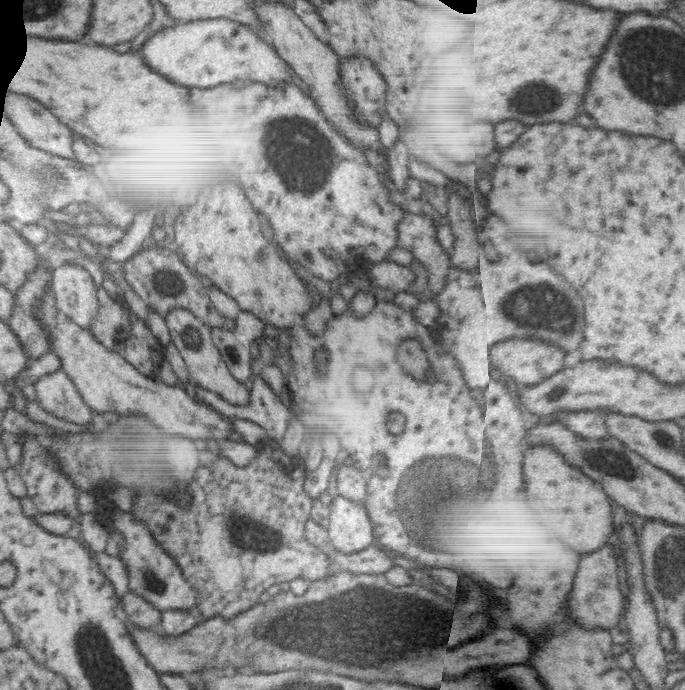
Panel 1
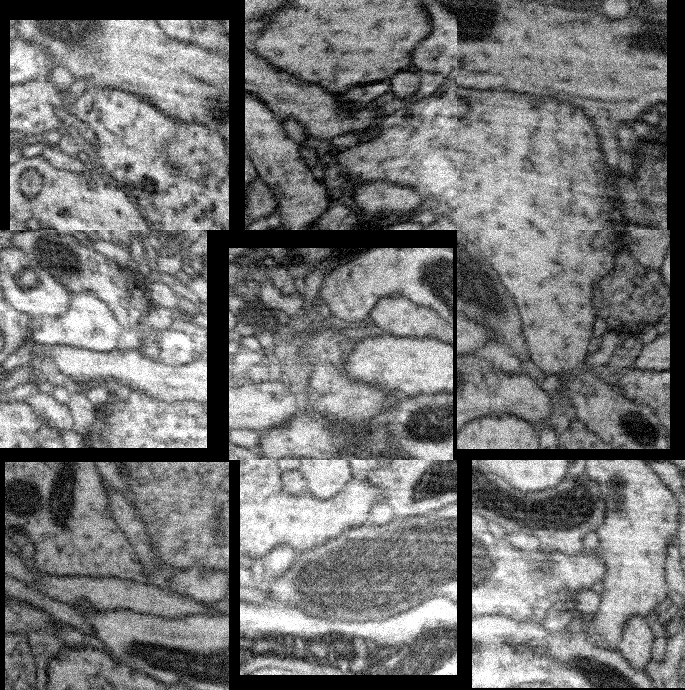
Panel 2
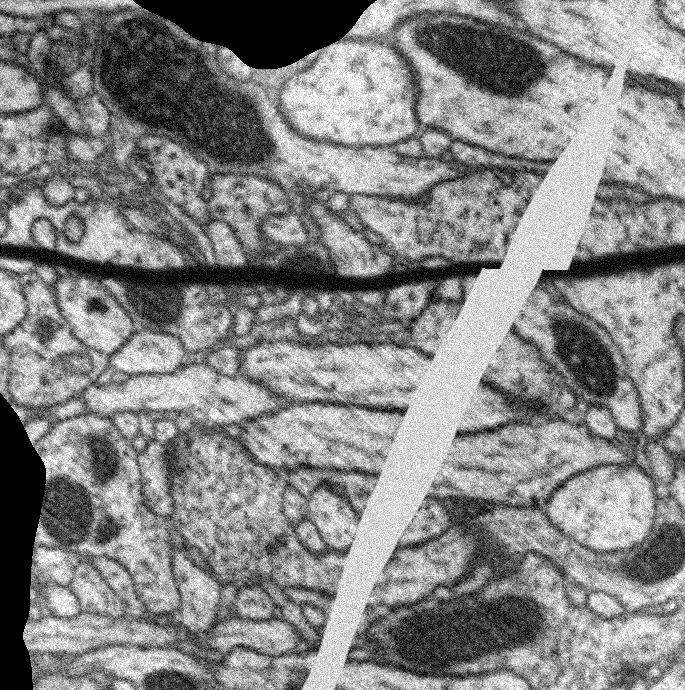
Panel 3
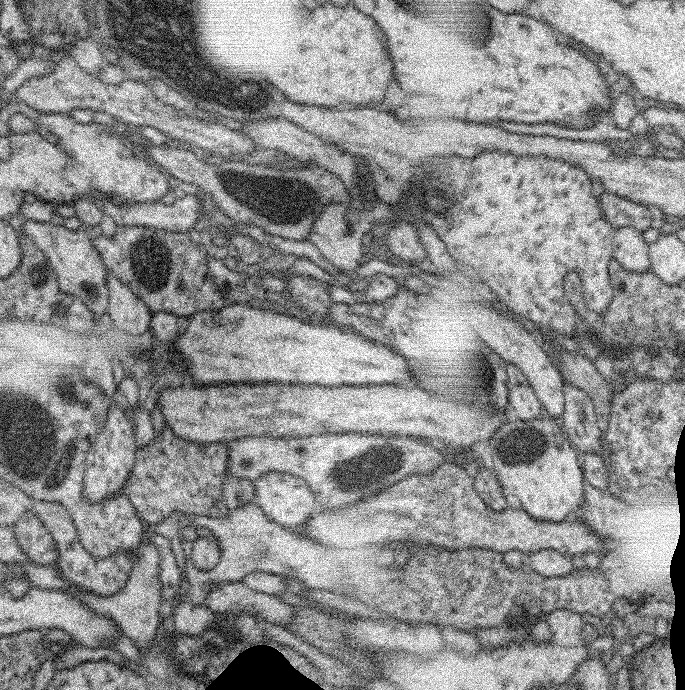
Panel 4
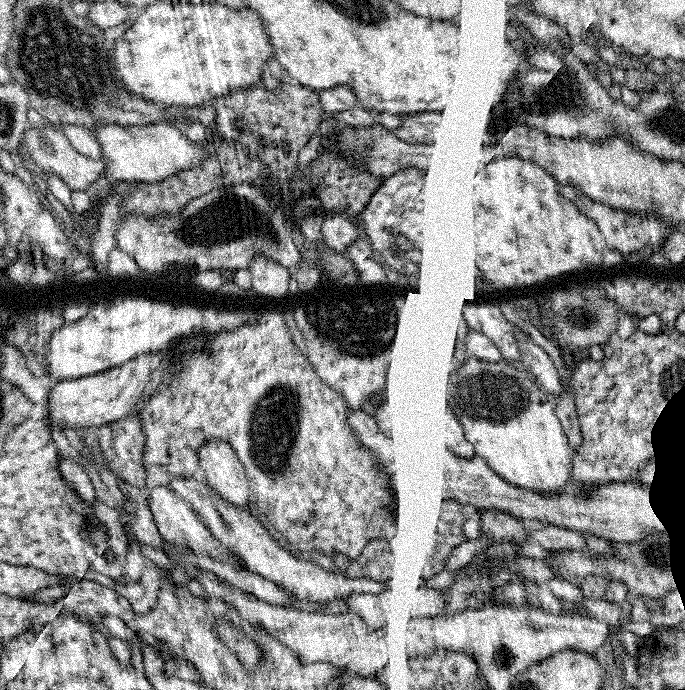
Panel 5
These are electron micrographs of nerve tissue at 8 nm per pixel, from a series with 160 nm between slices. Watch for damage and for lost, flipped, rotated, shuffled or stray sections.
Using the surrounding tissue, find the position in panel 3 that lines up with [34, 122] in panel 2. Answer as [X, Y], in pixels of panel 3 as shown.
[76, 156]

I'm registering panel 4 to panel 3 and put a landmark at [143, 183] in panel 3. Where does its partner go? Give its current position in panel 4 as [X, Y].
[126, 105]

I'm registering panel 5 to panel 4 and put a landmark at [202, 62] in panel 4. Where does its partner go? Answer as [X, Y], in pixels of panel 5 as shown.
[90, 80]

